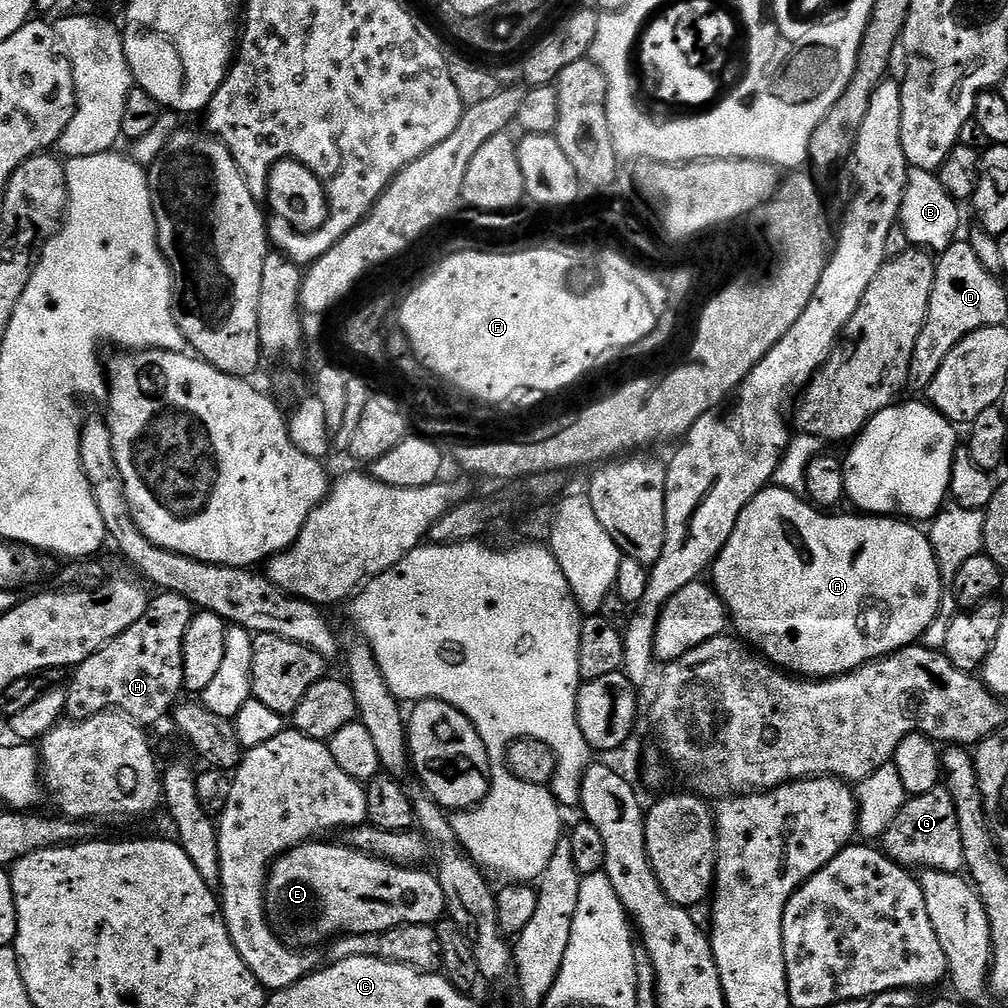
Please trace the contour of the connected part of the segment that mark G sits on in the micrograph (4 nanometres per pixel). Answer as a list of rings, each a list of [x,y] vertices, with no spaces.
[[[938,786],[921,796],[913,796],[902,806],[898,818],[890,822],[890,826],[882,837],[882,851],[896,864],[903,864],[909,870],[933,868],[943,872],[957,874],[965,871],[964,851],[962,850],[962,830],[958,830],[958,810],[954,806],[954,798],[950,798],[947,787]]]

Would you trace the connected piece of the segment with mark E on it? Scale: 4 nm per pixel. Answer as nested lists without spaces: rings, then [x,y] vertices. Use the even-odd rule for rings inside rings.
[[[328,842],[290,849],[274,861],[268,874],[264,890],[268,923],[289,948],[316,950],[312,948],[341,934],[383,934],[403,924],[435,925],[445,915],[442,886],[431,871],[391,864],[343,843],[324,843]]]

